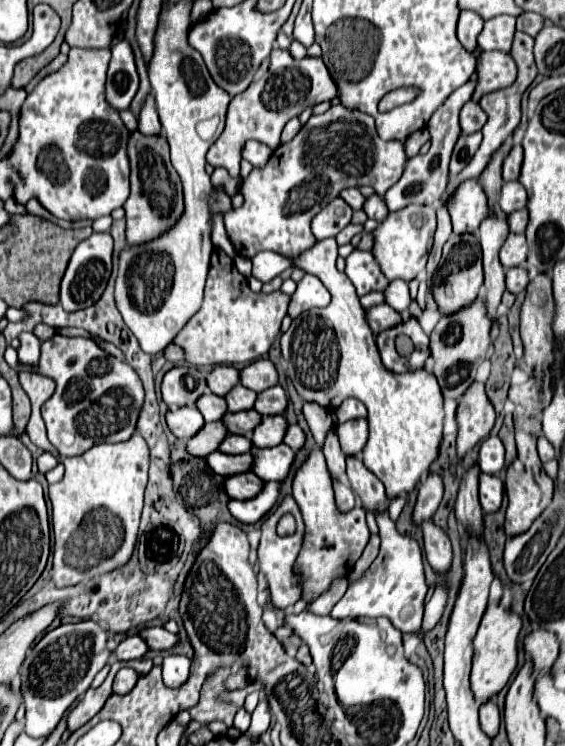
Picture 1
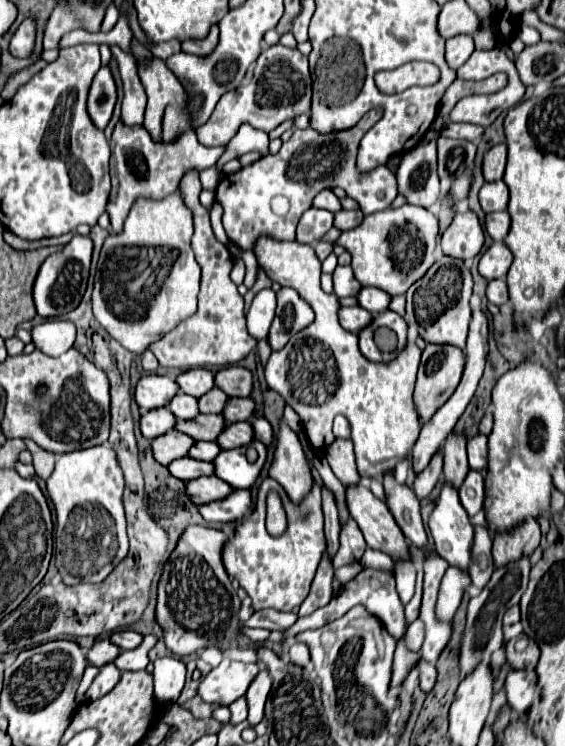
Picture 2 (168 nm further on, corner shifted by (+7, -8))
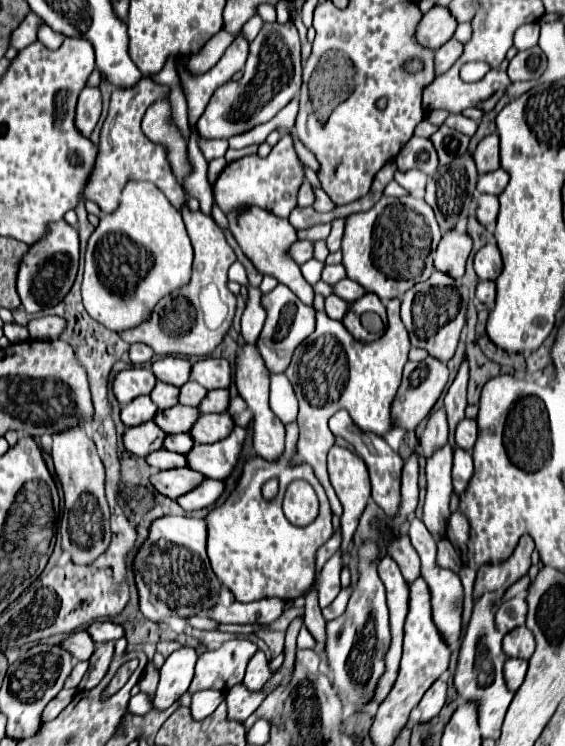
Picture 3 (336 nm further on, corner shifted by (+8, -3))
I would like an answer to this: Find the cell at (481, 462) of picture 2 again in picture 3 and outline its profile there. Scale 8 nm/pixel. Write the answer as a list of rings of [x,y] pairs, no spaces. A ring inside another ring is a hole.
[[[462,419],[462,423],[458,423],[458,427],[454,431],[456,447],[462,447],[466,451],[472,451],[474,443],[476,443],[476,435],[478,435],[476,421],[474,419]]]

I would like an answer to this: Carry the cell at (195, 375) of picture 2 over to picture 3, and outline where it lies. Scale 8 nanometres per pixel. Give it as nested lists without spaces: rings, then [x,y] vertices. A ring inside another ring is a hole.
[[[162,357],[152,363],[156,381],[182,387],[190,379],[190,361],[182,357]]]

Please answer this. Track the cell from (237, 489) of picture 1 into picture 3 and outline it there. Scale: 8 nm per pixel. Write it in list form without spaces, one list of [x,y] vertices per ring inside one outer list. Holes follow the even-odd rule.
[[[188,467],[158,471],[150,477],[150,483],[156,489],[156,493],[170,497],[170,499],[176,499],[176,497],[192,491],[200,481],[204,481],[204,477],[196,471],[190,471]]]

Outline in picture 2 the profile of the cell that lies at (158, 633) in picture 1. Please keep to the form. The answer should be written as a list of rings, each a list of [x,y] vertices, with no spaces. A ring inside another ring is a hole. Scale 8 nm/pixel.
[[[123,630],[123,632],[115,632],[111,636],[111,642],[117,644],[121,650],[133,650],[143,642],[143,636],[133,630]]]

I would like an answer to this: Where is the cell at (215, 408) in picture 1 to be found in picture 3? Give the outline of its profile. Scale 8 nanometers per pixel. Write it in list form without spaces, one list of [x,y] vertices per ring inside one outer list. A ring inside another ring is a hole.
[[[158,381],[156,387],[154,387],[154,391],[150,393],[150,399],[154,401],[154,405],[156,405],[158,409],[174,407],[174,405],[178,403],[178,387]]]

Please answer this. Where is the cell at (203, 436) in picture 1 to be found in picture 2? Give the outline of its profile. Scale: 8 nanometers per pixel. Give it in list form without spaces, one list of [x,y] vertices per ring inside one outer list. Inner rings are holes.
[[[171,430],[153,440],[153,456],[155,456],[155,460],[159,460],[161,464],[167,466],[167,464],[171,464],[171,460],[187,456],[191,444],[195,444],[195,440],[191,440],[191,436]]]

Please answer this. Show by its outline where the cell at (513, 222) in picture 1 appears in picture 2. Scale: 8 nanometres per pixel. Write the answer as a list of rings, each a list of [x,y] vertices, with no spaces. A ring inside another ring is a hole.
[[[493,212],[485,216],[485,228],[493,240],[505,240],[509,228],[511,228],[511,216],[509,212]]]

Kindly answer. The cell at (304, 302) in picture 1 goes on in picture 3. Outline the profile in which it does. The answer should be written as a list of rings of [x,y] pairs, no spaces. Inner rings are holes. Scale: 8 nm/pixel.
[[[278,283],[278,287],[274,291],[270,291],[262,297],[262,305],[266,309],[266,323],[264,323],[264,329],[262,329],[256,345],[258,345],[258,351],[260,351],[266,367],[270,369],[270,373],[284,373],[286,367],[290,365],[294,349],[314,331],[316,311],[312,307],[304,305],[298,297],[294,297],[292,291],[286,289],[286,285],[282,285],[282,283]]]

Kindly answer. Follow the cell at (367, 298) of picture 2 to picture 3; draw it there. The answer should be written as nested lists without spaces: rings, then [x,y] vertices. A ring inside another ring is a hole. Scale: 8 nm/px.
[[[342,279],[342,281],[338,281],[338,283],[334,283],[332,285],[332,291],[334,291],[334,295],[338,295],[340,299],[344,299],[344,301],[348,301],[348,303],[352,303],[354,299],[360,299],[366,291],[358,285],[358,283],[354,283],[352,279]]]

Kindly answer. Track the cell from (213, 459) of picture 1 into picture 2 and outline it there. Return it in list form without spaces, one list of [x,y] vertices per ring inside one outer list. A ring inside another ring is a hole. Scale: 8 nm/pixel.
[[[189,456],[171,462],[167,468],[179,480],[193,480],[199,476],[213,476],[215,474],[215,466],[211,462],[199,462]]]

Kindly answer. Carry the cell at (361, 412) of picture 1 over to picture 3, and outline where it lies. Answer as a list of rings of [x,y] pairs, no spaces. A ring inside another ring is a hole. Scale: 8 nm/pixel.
[[[340,409],[340,411],[330,419],[330,431],[332,431],[334,435],[344,437],[344,439],[354,447],[354,451],[364,459],[364,463],[368,465],[368,471],[370,471],[370,479],[372,479],[372,499],[374,499],[374,501],[384,509],[384,513],[392,519],[392,517],[396,515],[396,511],[398,511],[398,501],[400,501],[400,473],[402,473],[402,465],[404,465],[402,457],[400,457],[398,453],[394,453],[382,437],[378,437],[378,435],[374,435],[374,433],[364,433],[364,431],[360,431],[360,429],[352,423],[348,411],[344,411],[344,409]]]

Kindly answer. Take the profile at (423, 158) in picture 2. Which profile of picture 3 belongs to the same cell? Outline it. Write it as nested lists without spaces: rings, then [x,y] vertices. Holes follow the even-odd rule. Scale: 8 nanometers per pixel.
[[[410,137],[406,141],[406,147],[396,157],[396,165],[400,171],[408,169],[422,169],[426,175],[432,175],[438,167],[438,155],[432,147],[430,139],[422,137]]]

